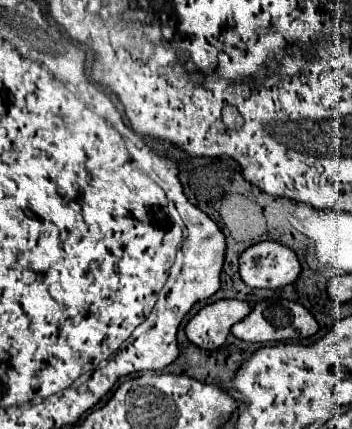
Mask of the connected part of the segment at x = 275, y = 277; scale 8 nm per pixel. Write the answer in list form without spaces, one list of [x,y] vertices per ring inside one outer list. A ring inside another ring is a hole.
[[[264,240],[240,254],[238,272],[250,288],[280,288],[298,278],[300,262],[290,248]]]

